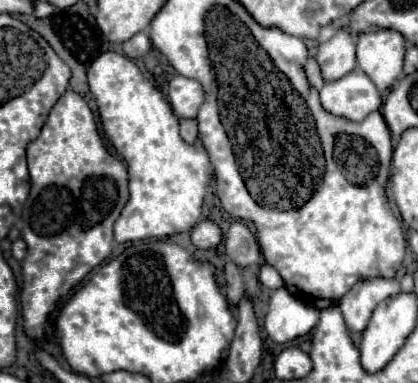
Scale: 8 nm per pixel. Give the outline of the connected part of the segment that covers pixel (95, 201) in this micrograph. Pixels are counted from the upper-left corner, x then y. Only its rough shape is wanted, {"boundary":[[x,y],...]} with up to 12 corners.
{"boundary":[[67,90],[27,148],[23,318],[109,258],[129,176]]}

